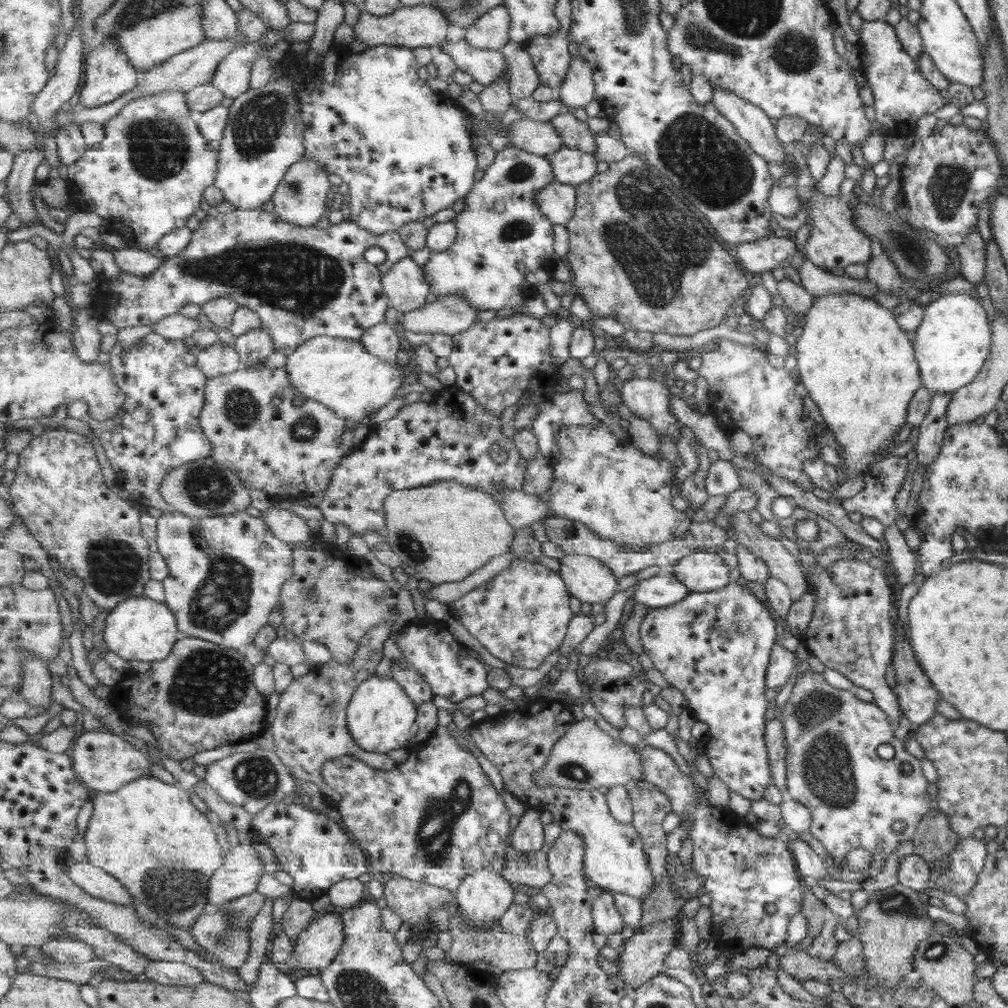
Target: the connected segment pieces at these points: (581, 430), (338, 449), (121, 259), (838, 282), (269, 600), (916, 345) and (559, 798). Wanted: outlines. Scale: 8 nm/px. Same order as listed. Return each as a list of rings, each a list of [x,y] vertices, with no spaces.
[[[599,424],[599,426],[595,425],[565,425],[561,427],[561,432],[558,434],[557,443],[559,444],[561,454],[559,459],[556,459],[553,463],[554,470],[554,478],[552,488],[550,490],[550,500],[549,501],[541,501],[540,496],[527,494],[523,490],[516,491],[515,489],[509,489],[505,487],[505,489],[501,489],[501,494],[503,494],[503,510],[505,511],[506,517],[509,519],[509,522],[512,523],[513,529],[515,529],[515,534],[518,534],[519,530],[523,527],[528,527],[533,522],[537,522],[537,520],[542,520],[545,516],[559,516],[565,517],[569,519],[573,519],[576,521],[581,521],[590,529],[593,529],[599,537],[603,537],[607,540],[613,540],[617,543],[621,543],[621,545],[629,545],[629,547],[633,547],[633,551],[645,551],[645,549],[649,549],[649,545],[653,544],[661,544],[667,541],[675,541],[680,538],[683,538],[689,530],[689,525],[691,521],[689,520],[689,516],[685,514],[685,511],[679,511],[675,506],[673,506],[673,492],[671,492],[671,487],[673,486],[673,474],[675,478],[675,470],[673,466],[671,466],[670,462],[667,461],[663,456],[661,456],[661,452],[657,452],[651,456],[647,456],[647,454],[643,453],[640,449],[633,446],[631,442],[631,436],[625,434],[625,436],[621,439],[616,437],[613,432],[609,431],[609,427],[607,424]]]
[[[243,367],[231,374],[208,381],[206,403],[201,414],[201,428],[213,443],[211,456],[234,470],[248,489],[259,489],[268,496],[297,496],[323,493],[329,488],[337,465],[343,460],[343,434],[347,420],[322,402],[313,402],[292,384],[286,367]]]
[[[126,247],[123,250],[112,250],[113,257],[117,266],[122,272],[127,274],[135,274],[140,276],[149,276],[164,262],[164,257],[153,252],[144,252]]]
[[[809,259],[803,260],[798,269],[801,287],[811,296],[816,297],[831,293],[853,293],[871,296],[877,294],[877,285],[865,279],[849,278],[847,275],[835,276],[815,266]]]
[[[171,509],[158,518],[156,542],[170,568],[169,577],[163,582],[164,603],[177,616],[177,631],[224,648],[243,651],[255,643],[257,634],[268,625],[273,610],[279,607],[284,583],[294,574],[292,545],[277,538],[265,519],[245,511],[195,519]]]
[[[945,294],[939,296],[923,307],[923,317],[916,326],[913,345],[913,356],[919,368],[922,387],[931,394],[949,394],[966,386],[975,378],[990,349],[991,329],[987,314],[977,297],[962,294]]]
[[[545,697],[473,723],[470,733],[478,750],[500,771],[505,790],[511,791],[529,810],[551,812],[553,820],[561,823],[563,830],[577,830],[585,837],[585,876],[590,884],[645,900],[655,890],[655,873],[645,851],[644,838],[641,838],[636,826],[617,822],[609,808],[607,795],[597,789],[579,790],[537,784],[537,773],[549,761],[557,741],[575,722],[569,703],[560,698],[552,700]]]

